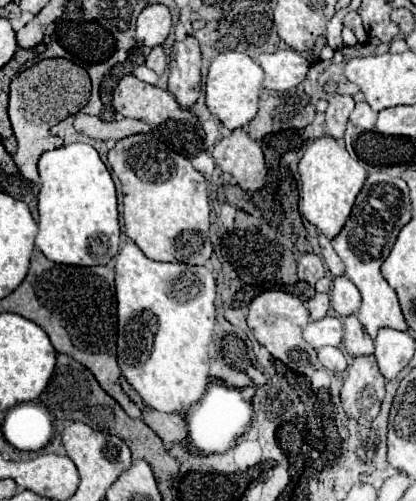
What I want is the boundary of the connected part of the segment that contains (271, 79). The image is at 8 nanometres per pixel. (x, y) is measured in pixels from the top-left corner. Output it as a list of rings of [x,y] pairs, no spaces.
[[[284,49],[276,53],[262,53],[258,57],[264,69],[264,87],[272,91],[286,91],[304,81],[308,73],[308,61],[294,49]]]

